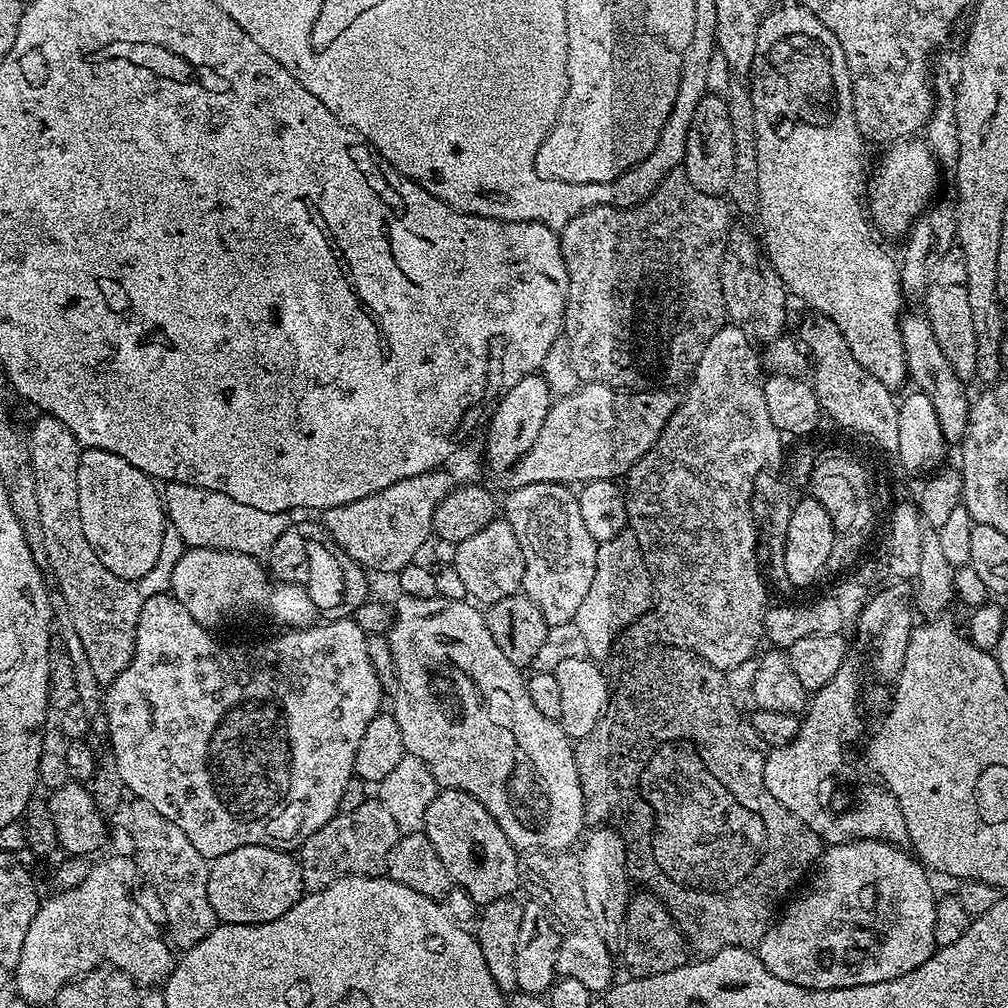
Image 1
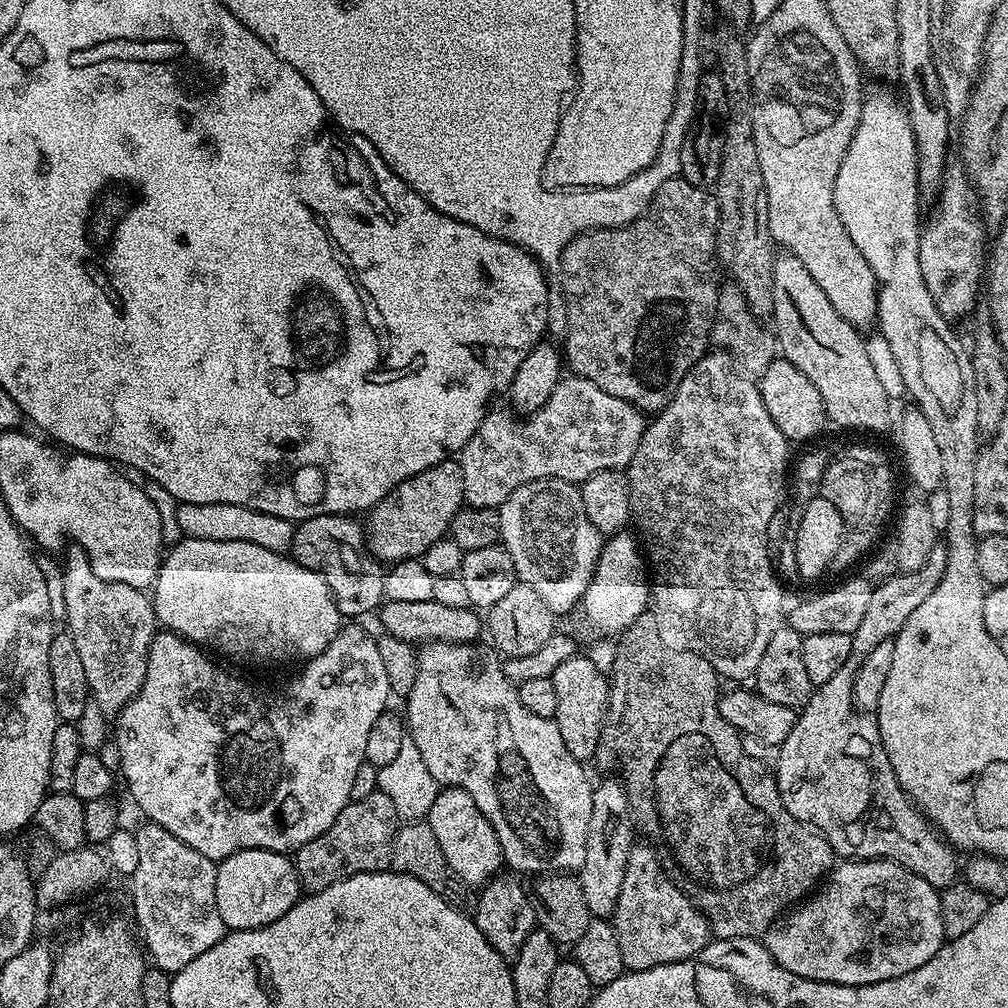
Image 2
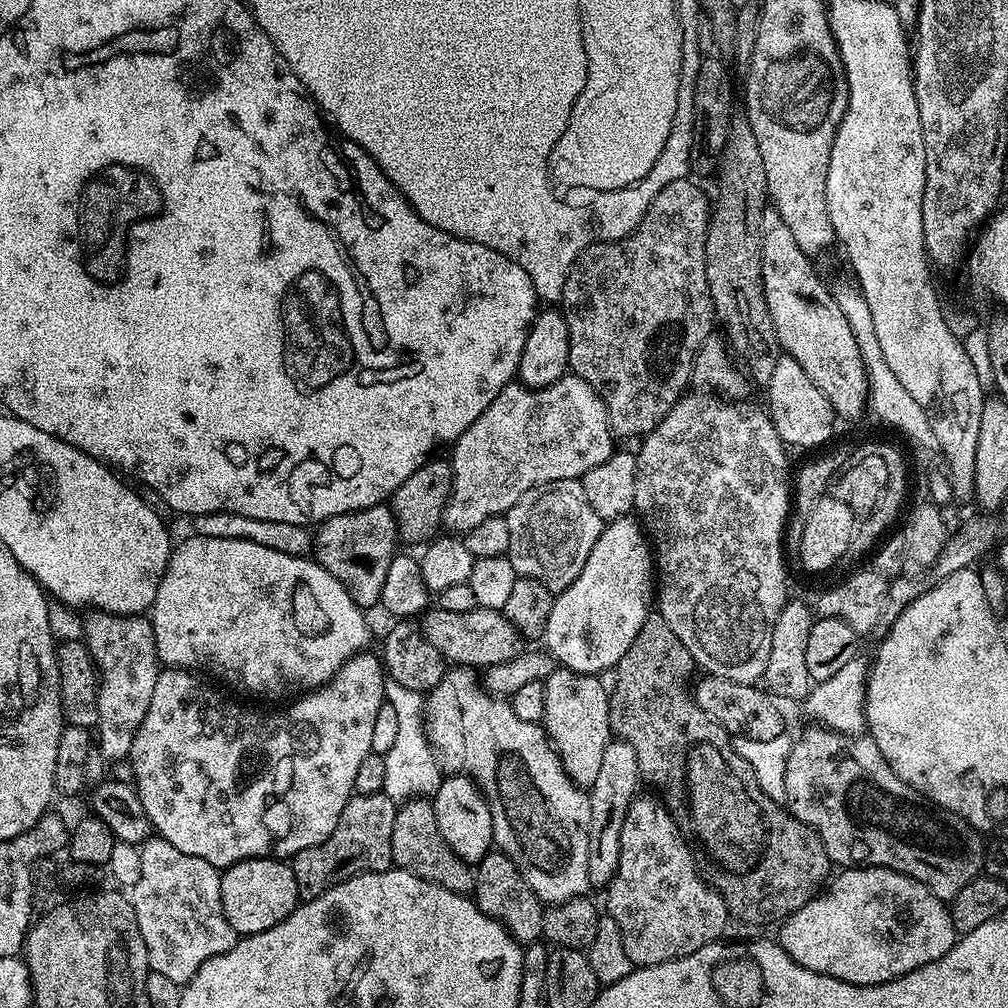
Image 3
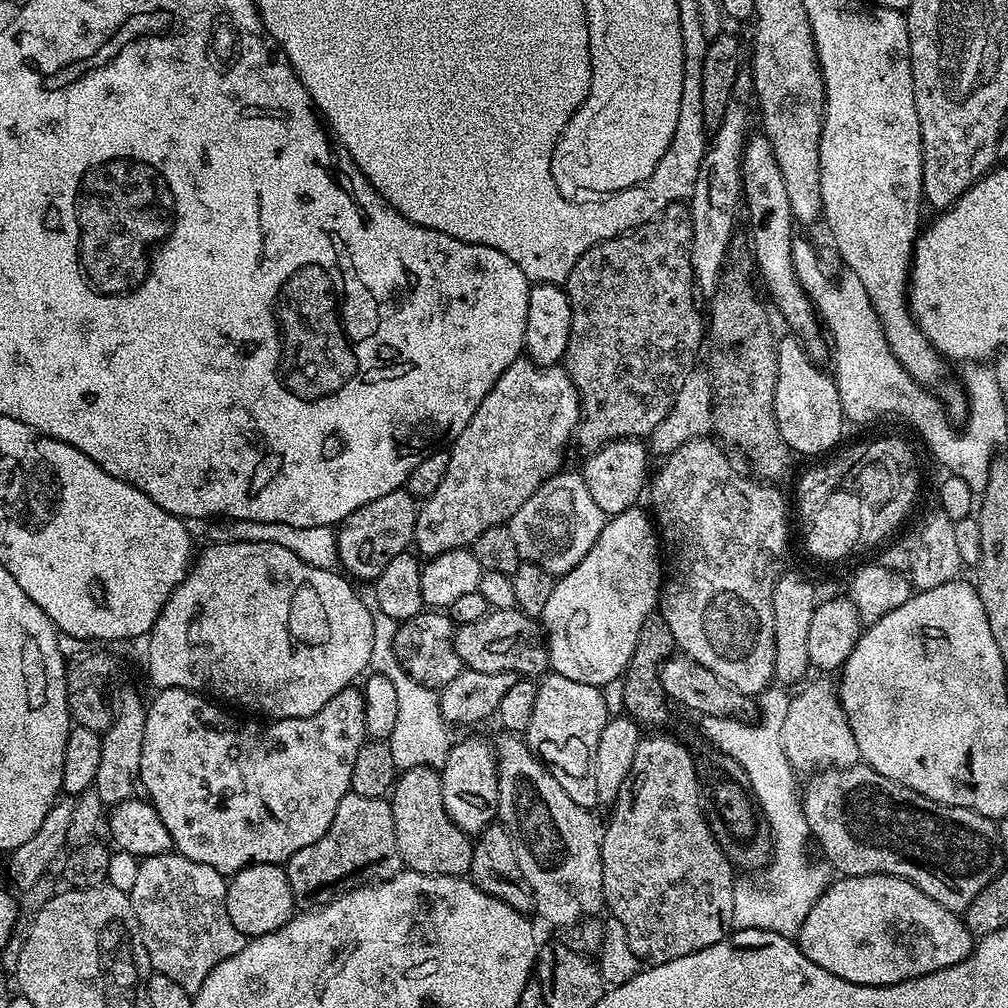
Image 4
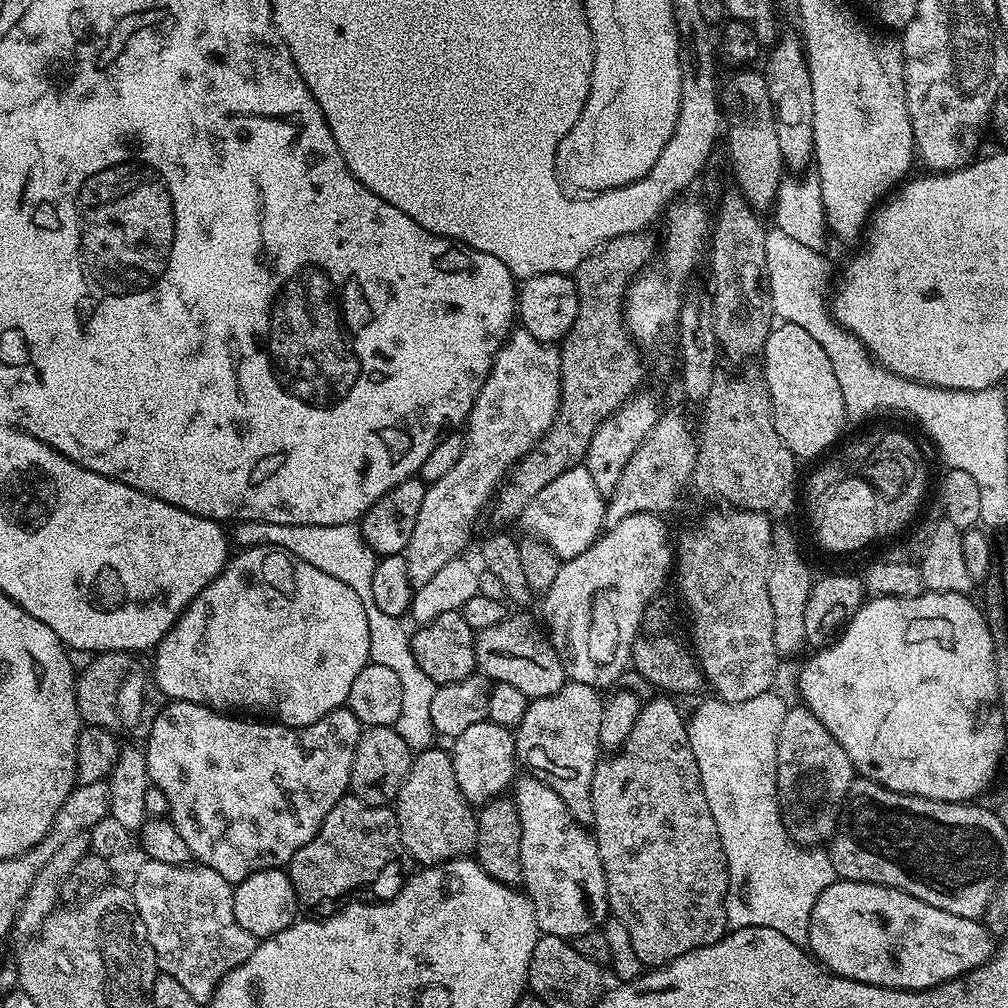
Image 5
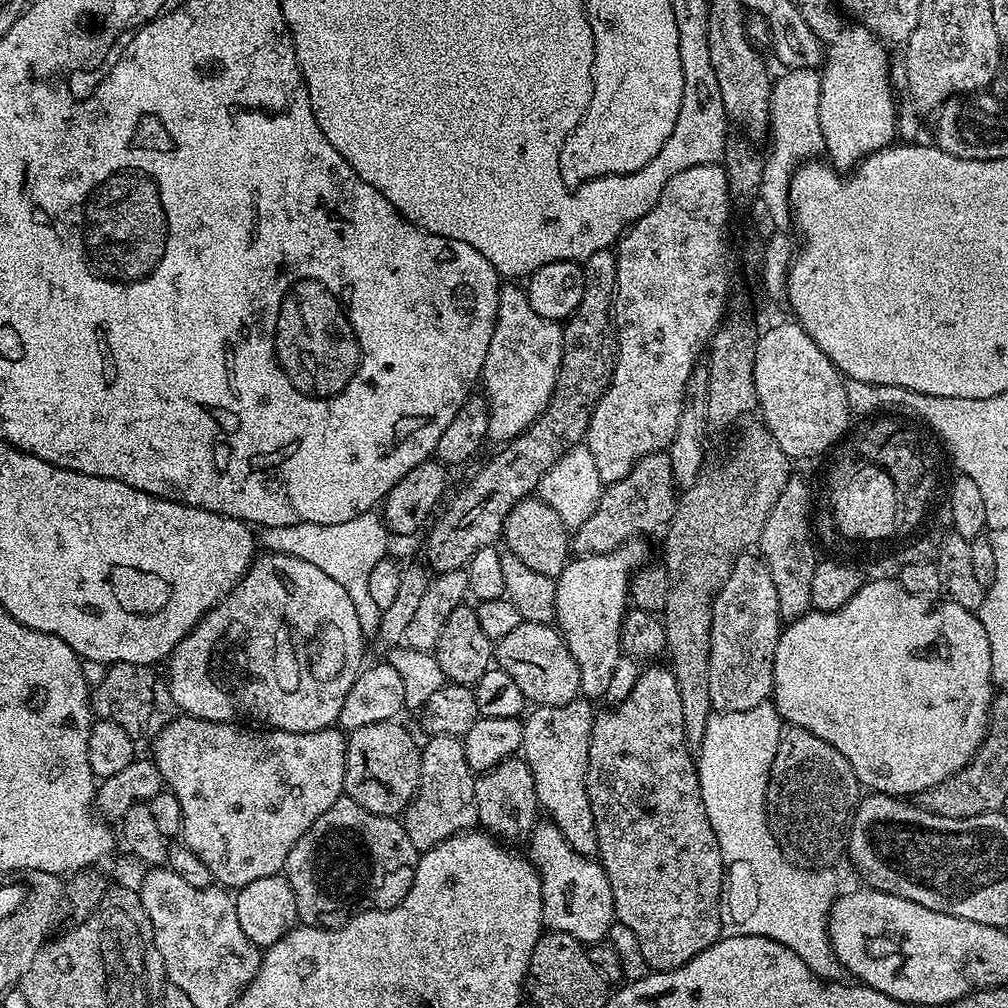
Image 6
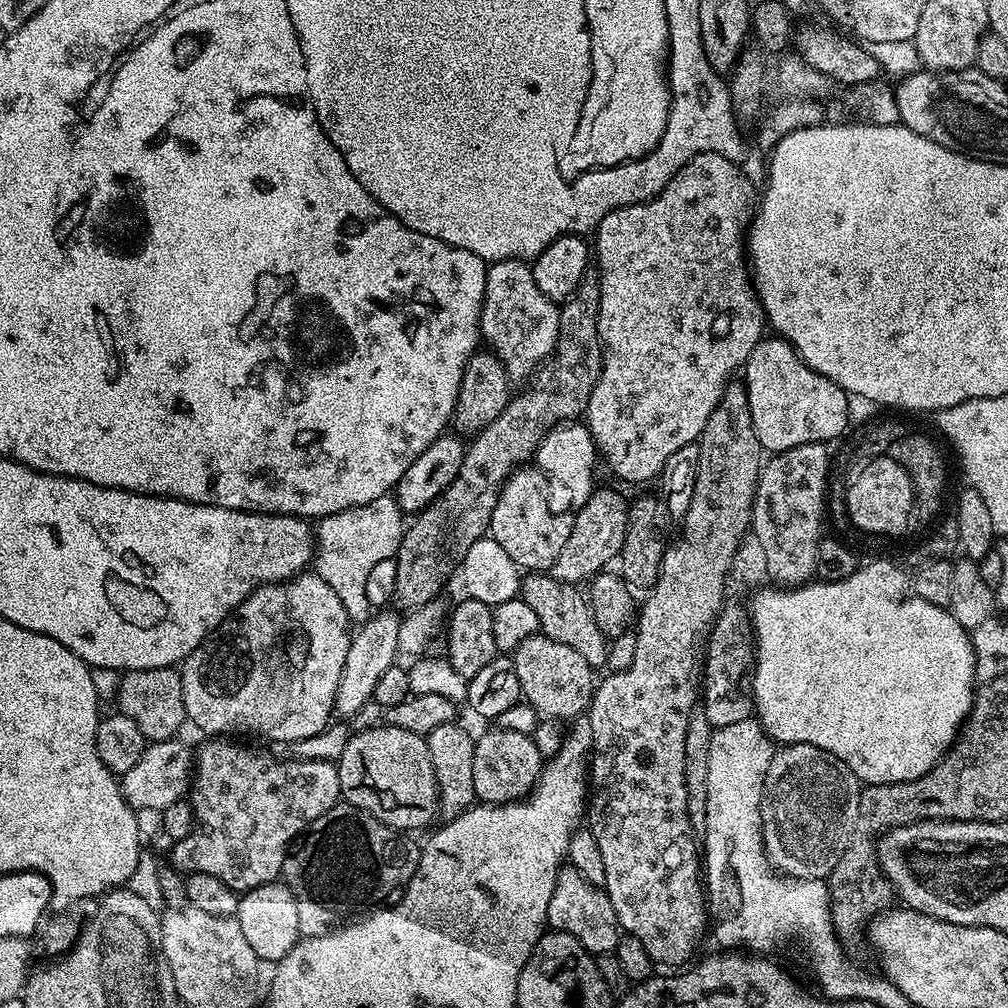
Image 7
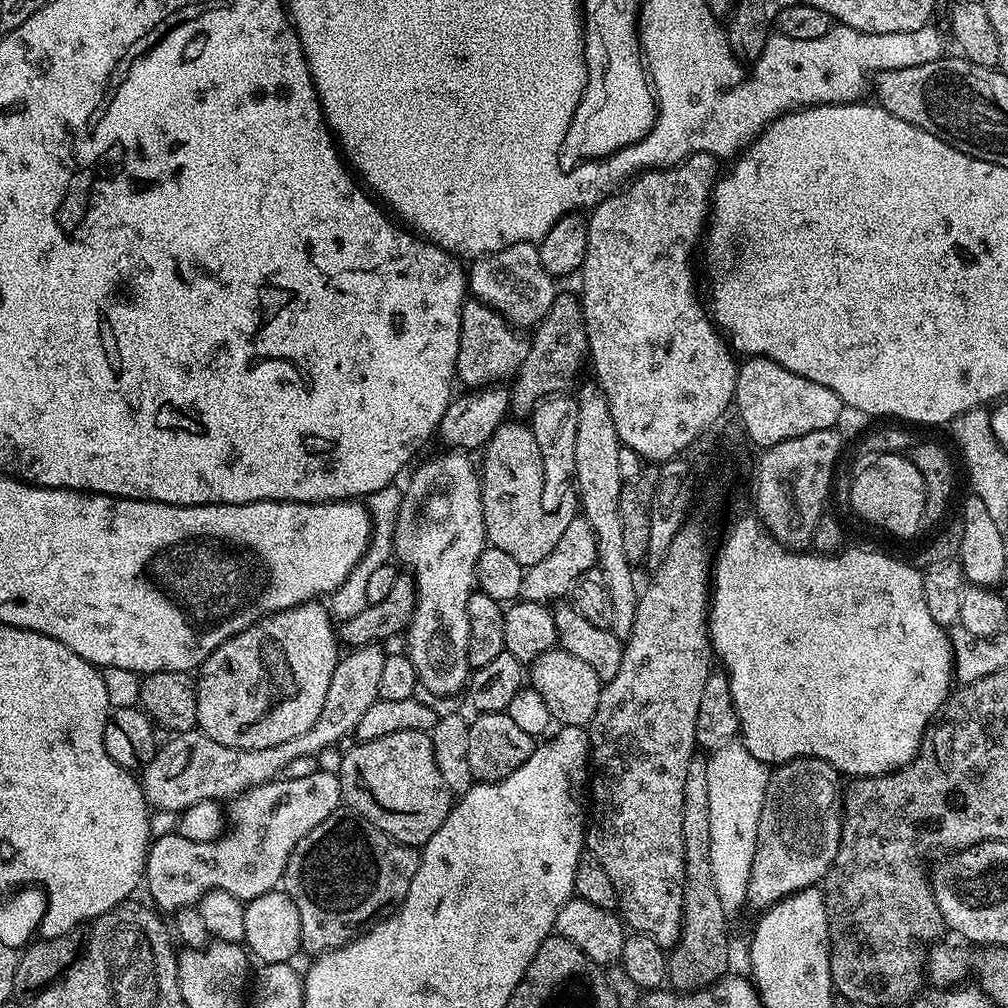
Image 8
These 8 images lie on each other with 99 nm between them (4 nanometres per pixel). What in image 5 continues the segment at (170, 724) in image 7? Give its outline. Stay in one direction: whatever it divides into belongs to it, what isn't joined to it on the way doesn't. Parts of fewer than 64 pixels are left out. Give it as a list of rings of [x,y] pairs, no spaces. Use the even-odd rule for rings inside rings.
[[[101,652],[93,655],[86,670],[76,678],[76,705],[81,721],[87,726],[98,726],[107,732],[123,734],[151,728],[164,707],[165,697],[160,695],[157,677],[148,673],[139,655],[131,652]]]

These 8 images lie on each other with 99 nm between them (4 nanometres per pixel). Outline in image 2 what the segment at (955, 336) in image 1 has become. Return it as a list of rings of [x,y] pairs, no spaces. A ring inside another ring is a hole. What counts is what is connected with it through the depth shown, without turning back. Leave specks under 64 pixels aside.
[[[949,171],[940,185],[938,195],[935,197],[936,209],[932,217],[927,217],[920,233],[920,265],[922,266],[922,279],[926,281],[926,290],[934,298],[934,306],[950,322],[957,322],[963,316],[971,317],[977,307],[976,291],[982,288],[982,271],[986,262],[986,240],[984,244],[985,225],[978,215],[974,205],[977,203],[976,192],[963,171]]]

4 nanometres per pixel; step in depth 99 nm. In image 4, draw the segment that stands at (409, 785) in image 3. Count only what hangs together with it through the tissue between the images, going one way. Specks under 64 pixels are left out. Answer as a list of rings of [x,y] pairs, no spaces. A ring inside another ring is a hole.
[[[368,586],[360,592],[366,610],[370,610],[370,622],[374,622],[374,647],[370,650],[370,668],[372,672],[390,678],[398,697],[398,719],[394,725],[394,734],[390,734],[387,743],[390,754],[394,754],[394,766],[398,770],[406,768],[441,769],[450,754],[454,740],[448,737],[449,725],[444,723],[440,709],[440,693],[437,689],[422,686],[422,682],[414,682],[406,670],[402,670],[402,662],[398,662],[398,654],[394,654],[394,634],[398,621],[389,618],[378,606],[375,587]]]

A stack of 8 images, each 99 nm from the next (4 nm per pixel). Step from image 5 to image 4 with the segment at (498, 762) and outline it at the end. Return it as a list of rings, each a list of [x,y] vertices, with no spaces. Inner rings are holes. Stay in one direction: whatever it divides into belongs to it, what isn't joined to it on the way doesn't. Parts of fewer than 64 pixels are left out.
[[[459,740],[453,743],[443,768],[439,769],[442,782],[442,802],[446,814],[462,831],[479,834],[498,816],[498,770],[496,753],[491,743],[484,740]]]

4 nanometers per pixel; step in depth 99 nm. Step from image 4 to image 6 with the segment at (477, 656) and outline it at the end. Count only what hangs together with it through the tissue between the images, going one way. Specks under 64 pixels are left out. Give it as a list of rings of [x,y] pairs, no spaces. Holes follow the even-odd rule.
[[[526,620],[514,626],[506,638],[495,641],[494,660],[499,668],[510,674],[510,678],[514,678],[514,682],[518,682],[518,690],[522,690],[525,701],[533,705],[562,706],[581,695],[578,662],[552,624]]]

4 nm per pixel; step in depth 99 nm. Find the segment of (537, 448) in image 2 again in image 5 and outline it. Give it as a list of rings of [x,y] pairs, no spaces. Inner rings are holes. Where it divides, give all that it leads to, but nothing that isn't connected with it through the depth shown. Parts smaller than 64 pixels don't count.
[[[517,327],[515,331],[509,335],[508,339],[504,341],[504,345],[498,350],[498,354],[494,358],[492,368],[488,371],[488,377],[486,382],[482,386],[482,390],[478,394],[478,398],[474,402],[472,412],[469,414],[466,421],[466,435],[464,436],[464,449],[462,450],[462,458],[458,458],[458,462],[454,462],[449,472],[444,475],[443,478],[438,478],[438,482],[427,485],[424,489],[424,497],[422,498],[422,507],[418,509],[418,522],[414,522],[414,534],[410,534],[410,542],[408,543],[406,551],[403,553],[408,563],[408,569],[410,570],[410,582],[413,589],[418,589],[426,582],[430,581],[430,578],[437,574],[438,570],[442,566],[446,565],[446,562],[450,562],[451,559],[459,557],[464,551],[463,548],[467,546],[472,540],[472,531],[476,528],[476,523],[480,520],[480,515],[485,515],[486,509],[491,505],[499,487],[504,483],[509,472],[512,471],[512,467],[516,465],[522,457],[528,453],[531,448],[539,442],[539,440],[547,434],[550,430],[550,426],[554,422],[554,418],[558,414],[560,409],[560,349],[556,344],[544,344],[538,338],[534,338],[534,334],[530,334],[525,328]]]

